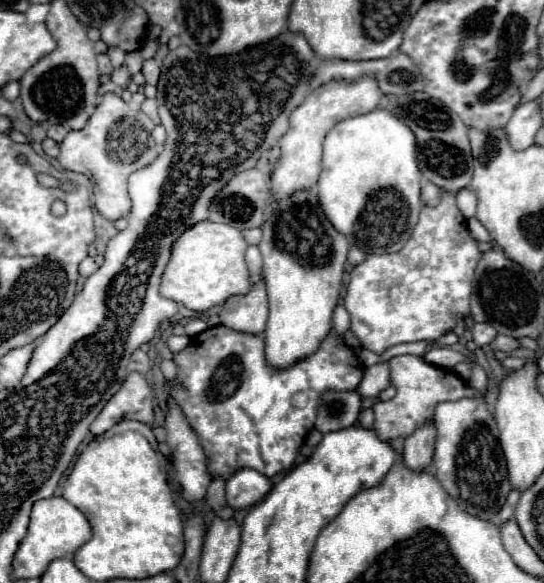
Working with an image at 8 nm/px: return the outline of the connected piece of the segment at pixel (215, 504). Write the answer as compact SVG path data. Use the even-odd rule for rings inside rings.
M213 478L211 480L211 484L207 488L207 504L221 518L231 518L233 516L233 510L225 502L225 480L223 478Z

